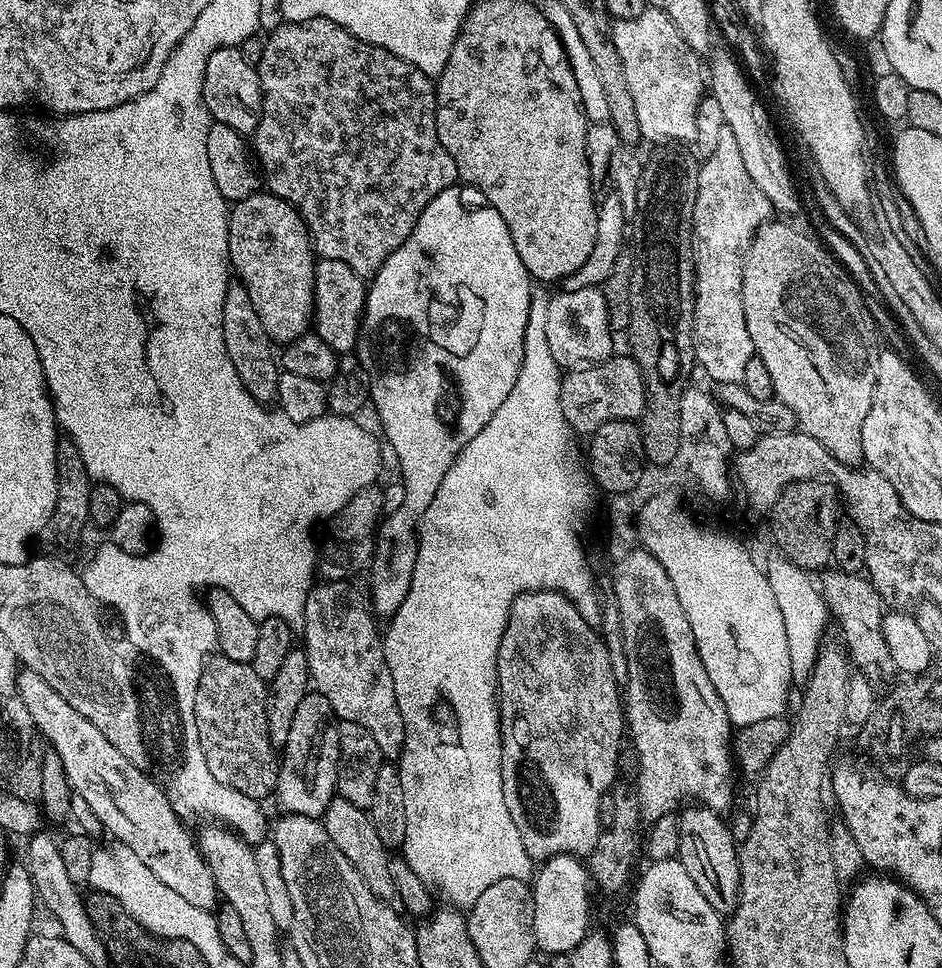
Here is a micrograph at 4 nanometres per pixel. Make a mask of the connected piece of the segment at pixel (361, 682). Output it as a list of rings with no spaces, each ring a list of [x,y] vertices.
[[[342,580],[320,582],[306,598],[302,647],[308,656],[308,675],[315,691],[324,695],[343,723],[362,726],[386,758],[396,758],[404,750],[408,730],[394,698],[394,678],[386,666],[378,628],[376,632],[377,617],[369,601],[350,585]]]

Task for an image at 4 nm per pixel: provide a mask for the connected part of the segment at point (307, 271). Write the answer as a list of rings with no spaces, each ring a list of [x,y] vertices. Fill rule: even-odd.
[[[267,190],[256,191],[252,196],[233,203],[228,214],[228,258],[231,271],[240,275],[237,277],[246,286],[250,302],[254,302],[254,310],[258,310],[258,318],[262,318],[262,326],[266,326],[266,334],[273,342],[283,346],[299,336],[309,335],[316,307],[314,274],[317,257],[312,241],[308,239],[308,227],[294,205]]]

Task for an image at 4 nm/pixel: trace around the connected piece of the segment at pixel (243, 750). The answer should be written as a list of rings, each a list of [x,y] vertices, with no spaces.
[[[219,654],[209,656],[204,663],[204,669],[198,678],[198,694],[194,694],[194,718],[202,754],[206,758],[206,766],[210,766],[210,774],[214,774],[218,782],[238,790],[238,794],[246,794],[261,802],[267,801],[267,796],[269,799],[275,793],[280,773],[278,749],[270,742],[270,734],[266,730],[267,697],[266,681],[254,674],[251,664],[234,662],[234,658]]]

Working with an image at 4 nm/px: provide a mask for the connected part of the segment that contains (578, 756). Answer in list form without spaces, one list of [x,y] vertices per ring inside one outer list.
[[[552,588],[538,590],[537,592],[524,592],[516,596],[512,603],[512,609],[506,622],[506,630],[500,639],[498,654],[496,655],[496,687],[498,689],[498,703],[500,705],[500,734],[502,737],[502,790],[506,798],[506,810],[510,818],[514,818],[514,826],[518,826],[518,834],[522,834],[522,846],[526,846],[533,861],[543,862],[552,856],[567,856],[569,854],[581,858],[587,857],[594,850],[601,834],[599,824],[599,800],[610,792],[611,784],[616,780],[616,767],[620,762],[616,759],[616,751],[626,744],[626,708],[616,695],[618,685],[615,682],[611,669],[610,654],[604,638],[593,625],[582,618],[570,602],[560,592]]]

